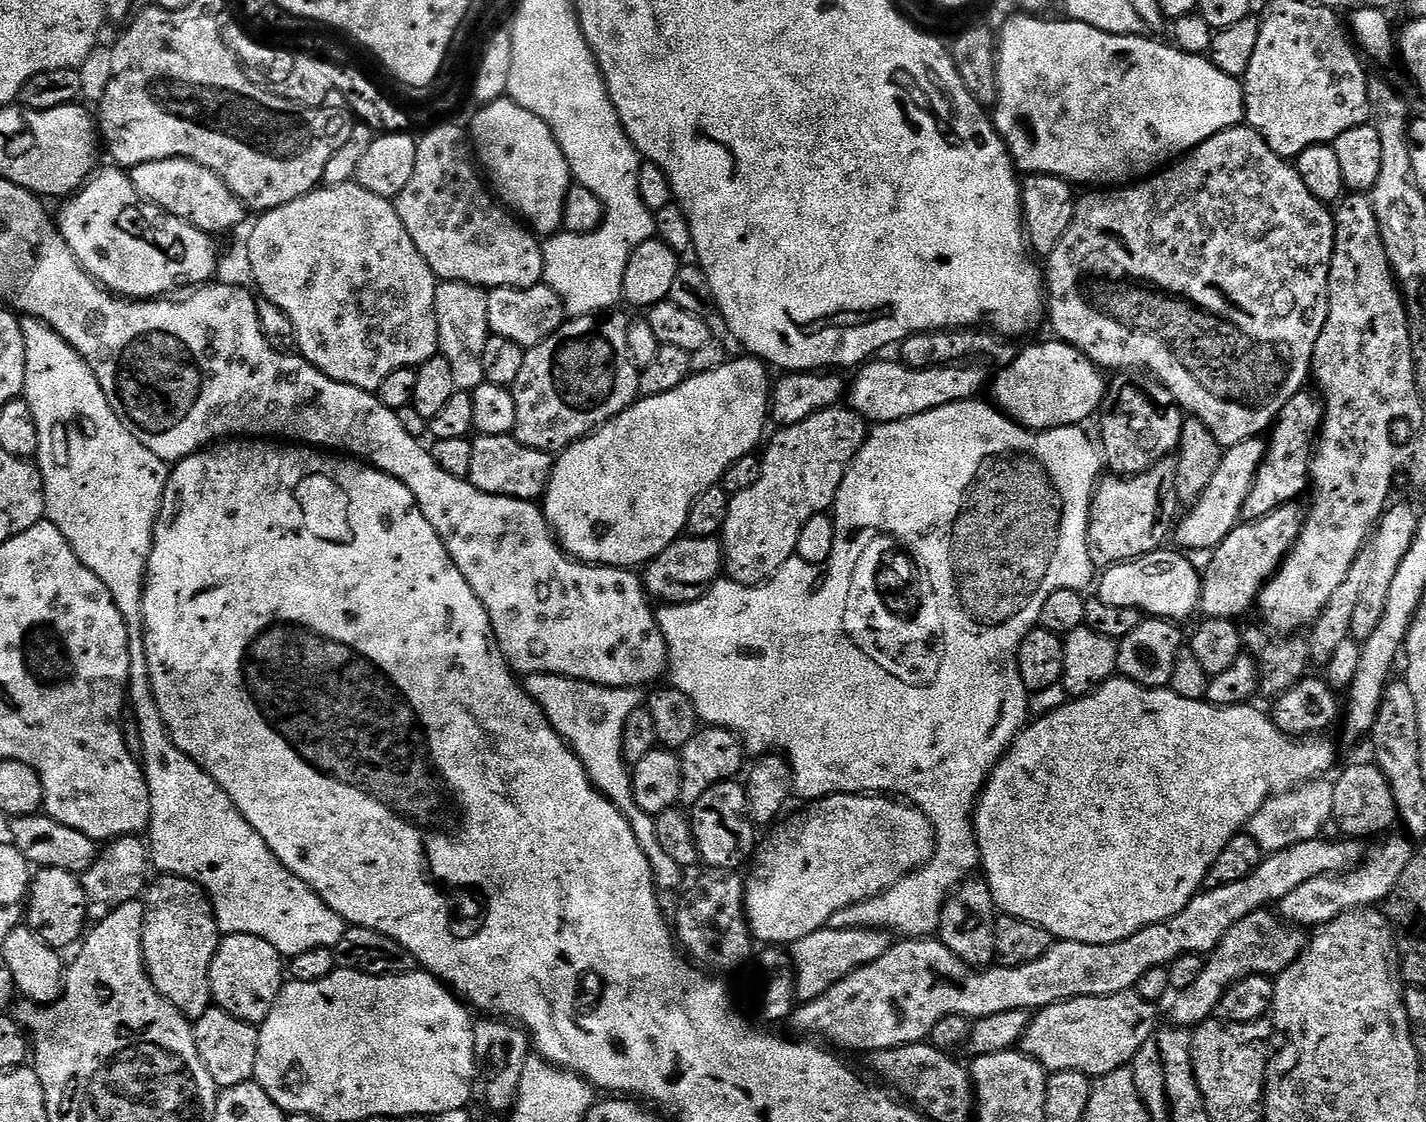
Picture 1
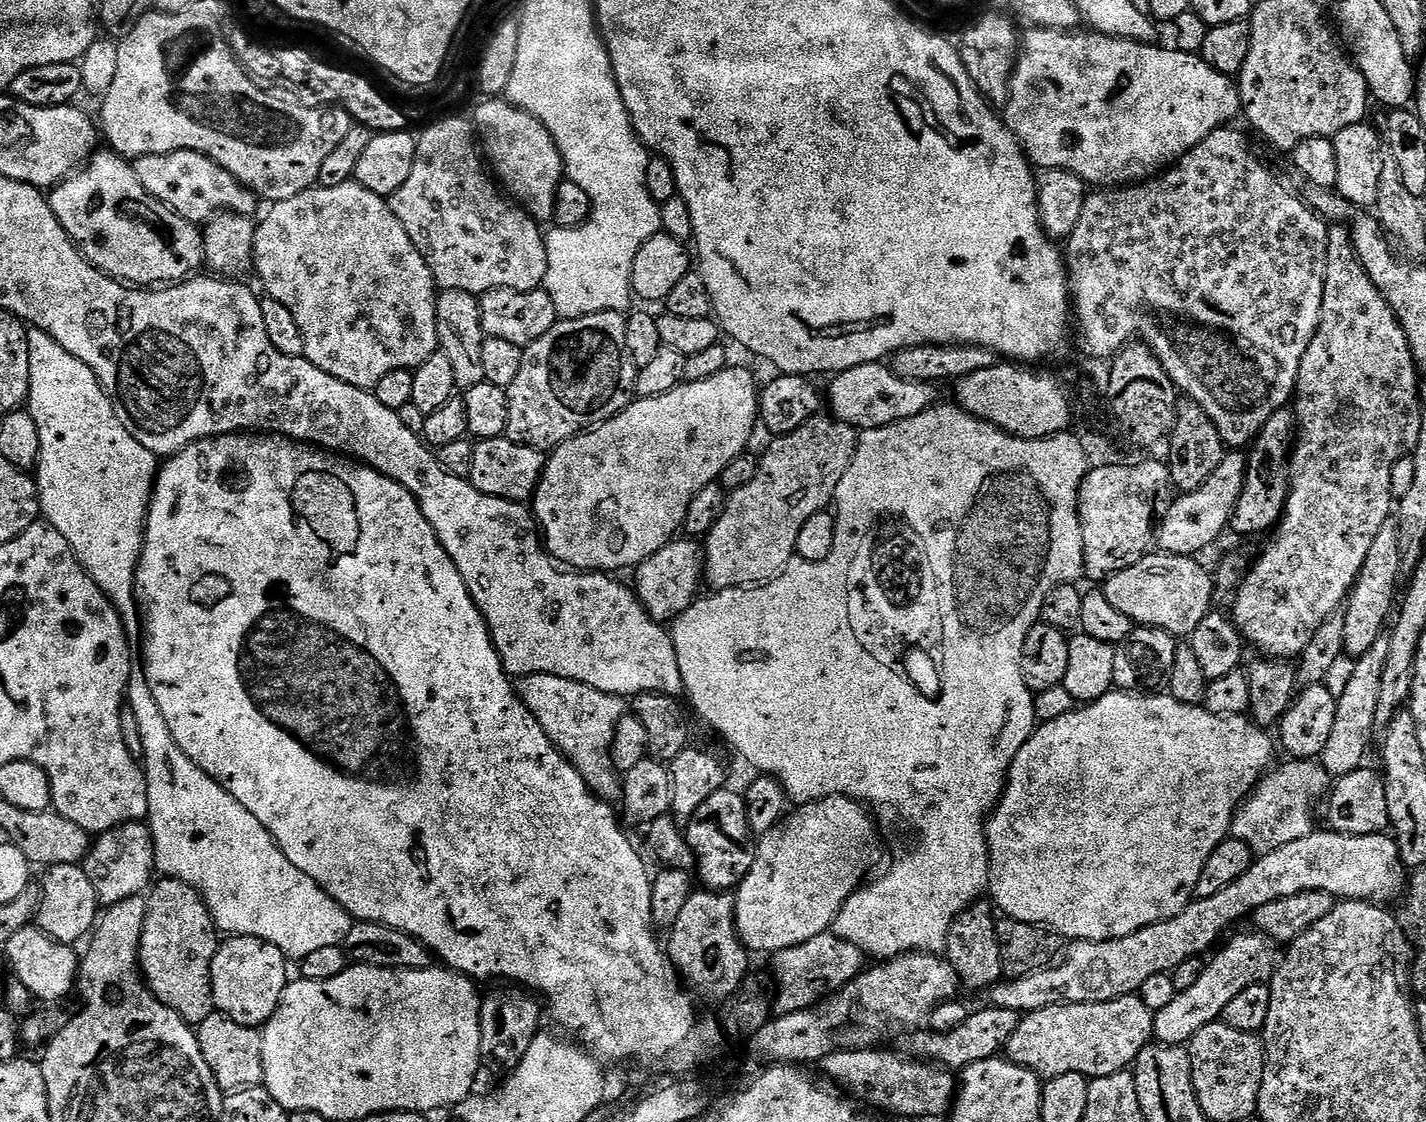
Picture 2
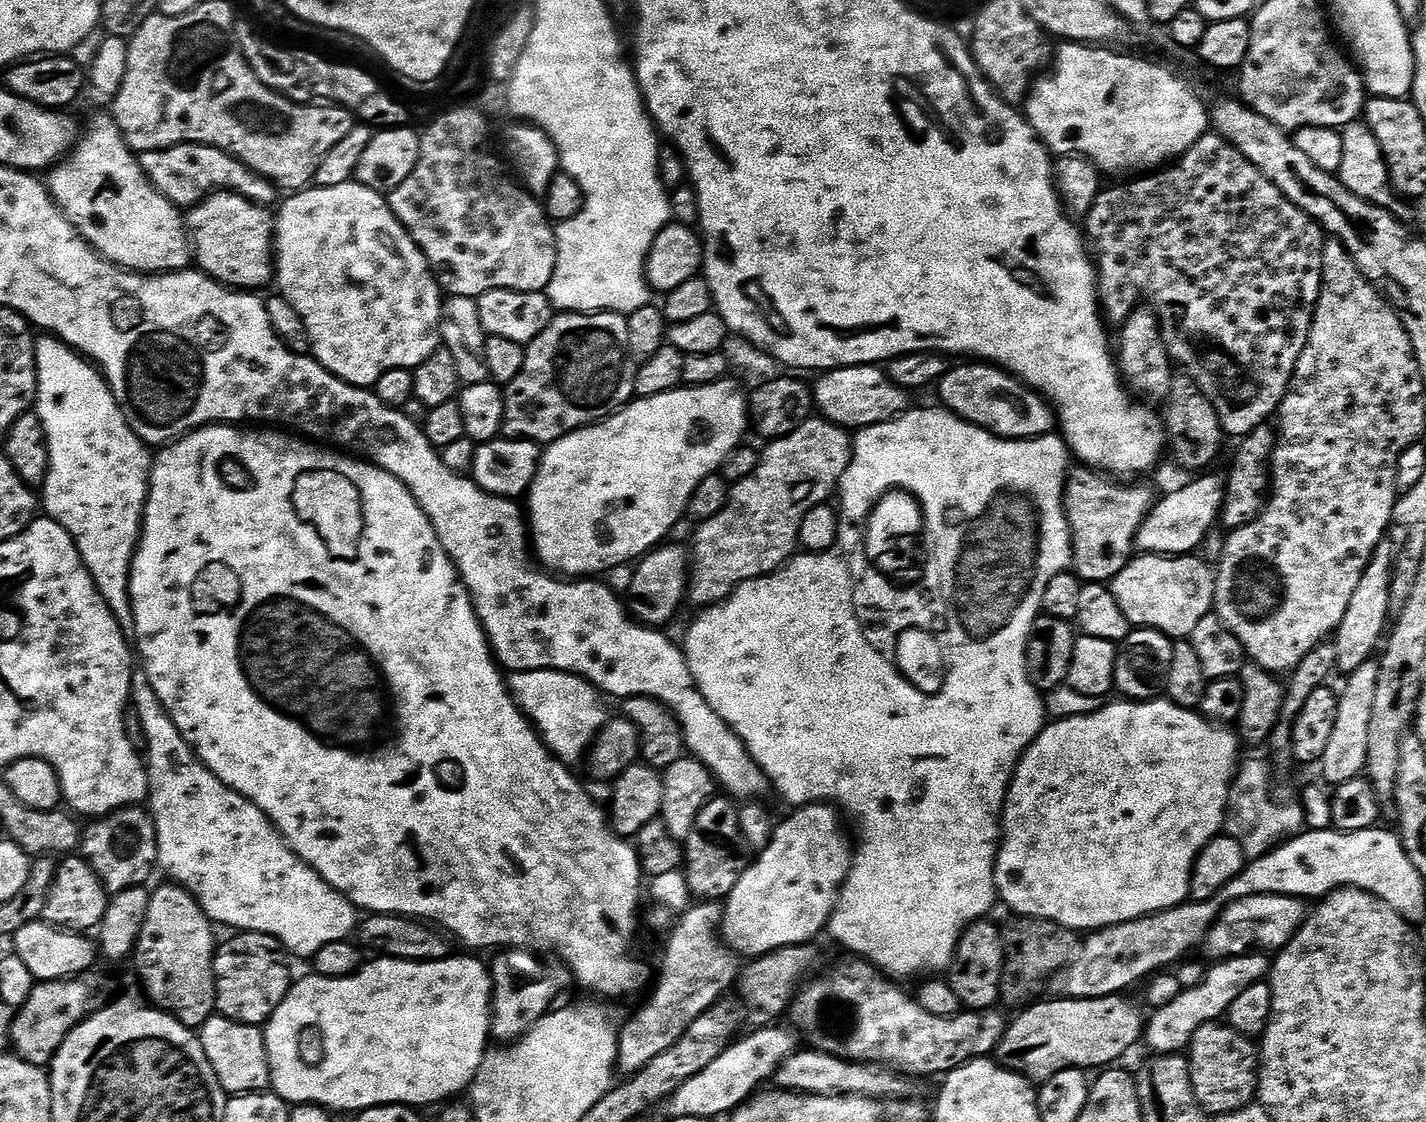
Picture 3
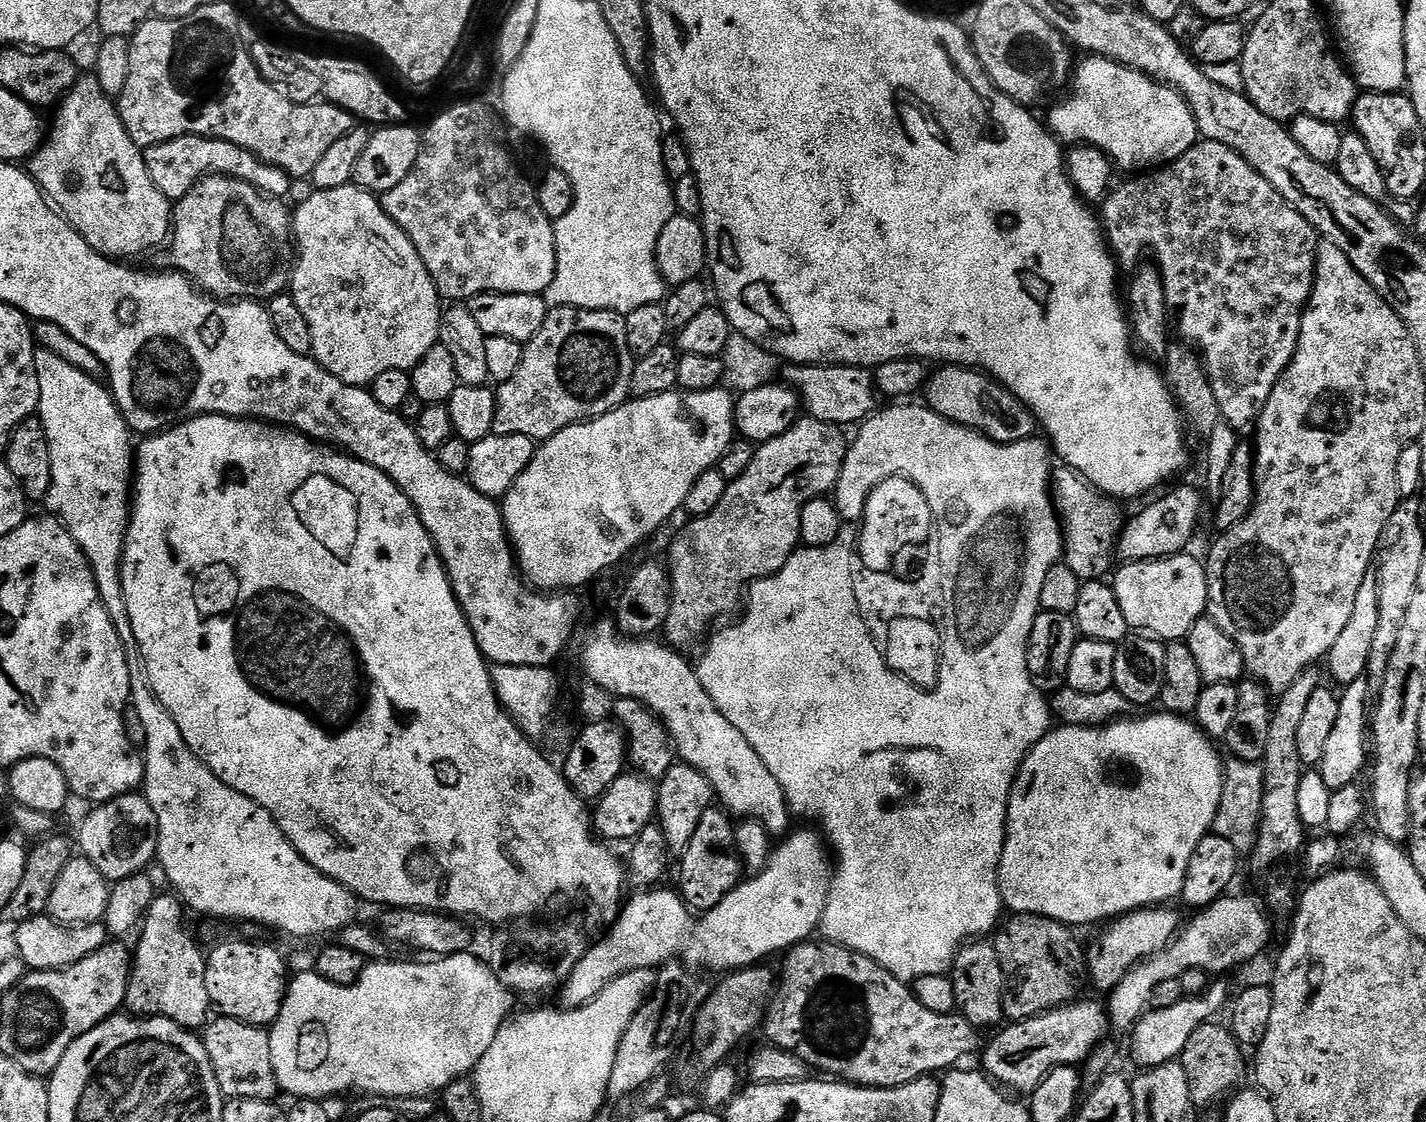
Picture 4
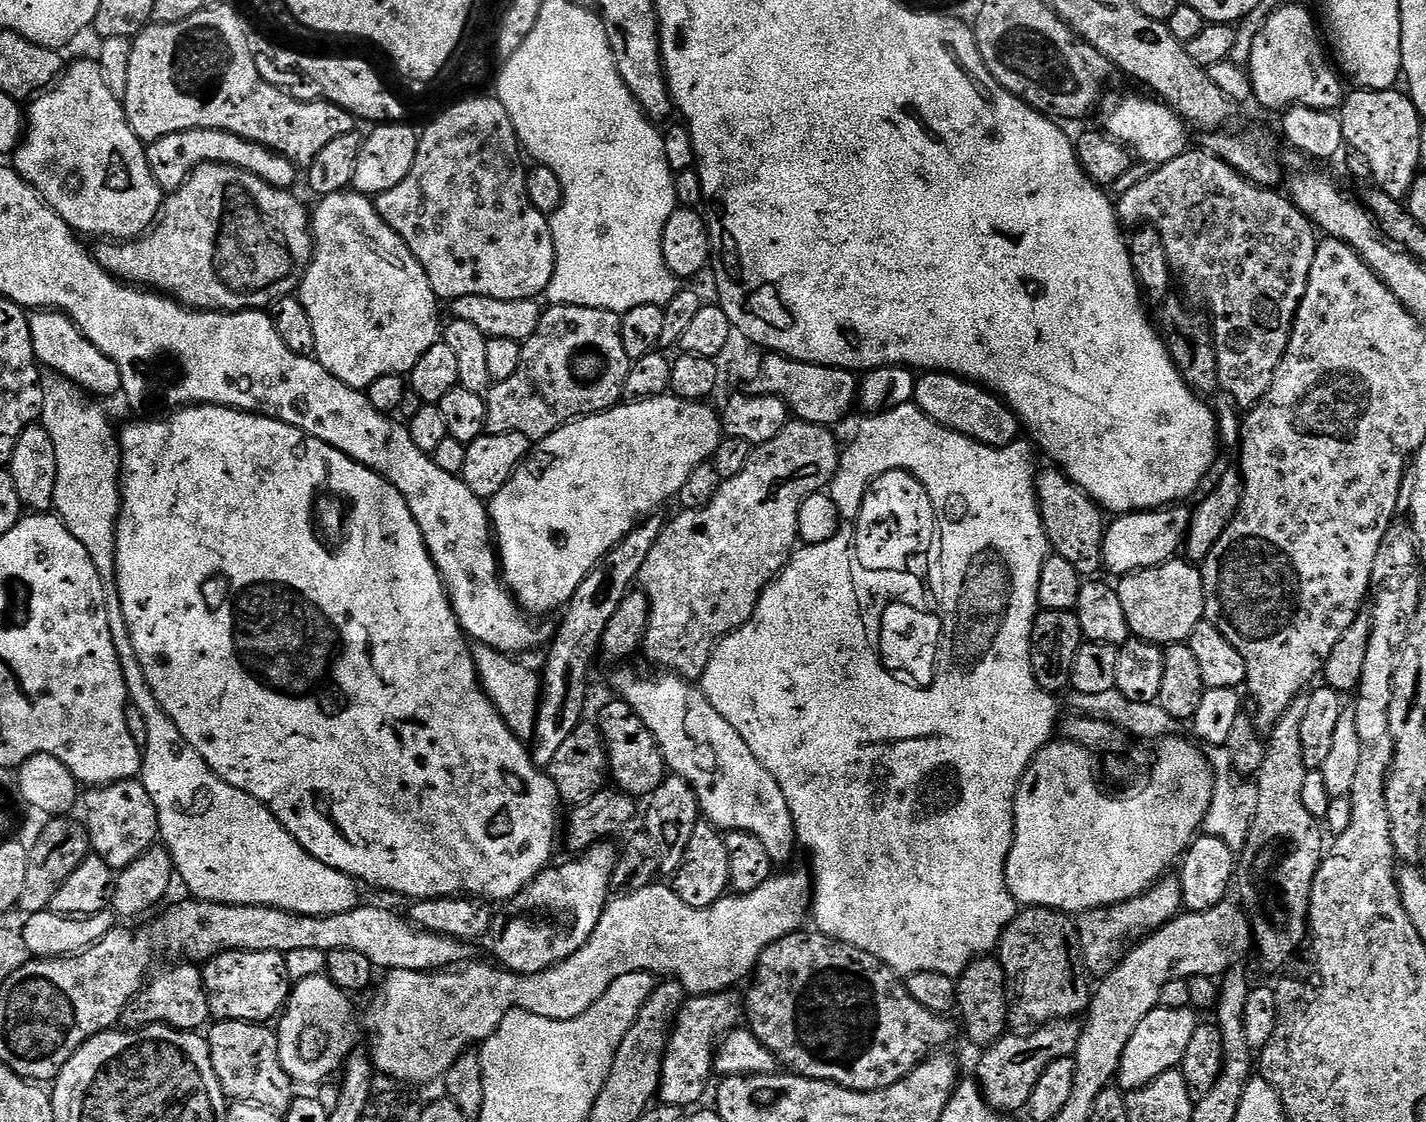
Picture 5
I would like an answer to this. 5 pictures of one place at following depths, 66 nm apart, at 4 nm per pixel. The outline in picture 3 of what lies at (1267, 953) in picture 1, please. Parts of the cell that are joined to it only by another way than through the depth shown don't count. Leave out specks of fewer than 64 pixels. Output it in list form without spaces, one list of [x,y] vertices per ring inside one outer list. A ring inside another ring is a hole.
[[[1254,951],[1245,956],[1221,960],[1211,967],[1205,971],[1204,981],[1198,986],[1181,990],[1174,1002],[1167,1003],[1147,1017],[1142,1040],[1145,1045],[1148,1043],[1153,1048],[1153,1053],[1161,1056],[1183,1053],[1203,1024],[1227,1017],[1230,1002],[1234,1002],[1234,998],[1238,998],[1242,990],[1250,990],[1250,986],[1261,983],[1269,975],[1270,960],[1267,955]]]

